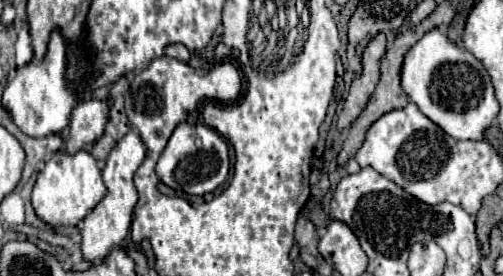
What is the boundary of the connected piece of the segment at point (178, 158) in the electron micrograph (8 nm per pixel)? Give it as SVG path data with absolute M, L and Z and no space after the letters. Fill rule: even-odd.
M179 123L173 131L165 151L157 161L157 177L171 189L183 191L187 195L205 195L215 191L225 183L229 175L229 149L225 139L207 125L187 125Z

